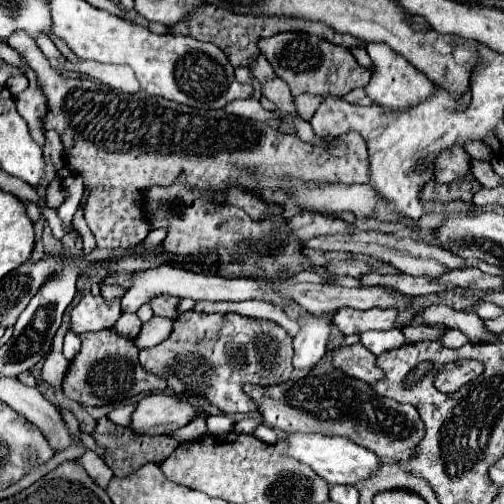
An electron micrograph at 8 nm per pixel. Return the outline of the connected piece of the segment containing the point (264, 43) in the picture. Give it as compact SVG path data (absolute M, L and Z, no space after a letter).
M280 32L272 38L258 40L258 48L266 54L276 76L288 86L292 96L300 94L322 94L322 96L344 96L354 88L364 88L370 82L370 72L362 68L348 48L330 44L328 40L306 34L306 32Z

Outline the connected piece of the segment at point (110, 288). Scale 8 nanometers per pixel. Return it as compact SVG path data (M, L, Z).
M105 283L100 284L101 295L107 301L115 299L121 299L126 293L126 288L119 285L107 285Z

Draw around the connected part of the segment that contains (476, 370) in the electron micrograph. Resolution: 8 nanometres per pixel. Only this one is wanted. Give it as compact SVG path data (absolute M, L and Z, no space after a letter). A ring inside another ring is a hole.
M458 360L452 362L448 366L444 366L436 378L434 378L434 386L444 392L444 394L452 394L458 388L462 388L464 384L468 384L470 380L474 380L476 376L480 376L484 370L482 362L478 360Z

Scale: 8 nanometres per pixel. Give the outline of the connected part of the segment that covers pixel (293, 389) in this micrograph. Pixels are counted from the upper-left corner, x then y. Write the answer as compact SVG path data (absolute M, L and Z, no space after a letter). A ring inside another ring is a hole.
M342 370L306 376L298 382L282 382L276 386L244 384L244 392L256 402L266 424L276 430L344 436L358 446L372 450L380 458L386 456L406 462L416 454L416 446L424 436L422 418L414 406L392 402L390 398L376 394L370 384L346 376ZM288 402L294 402L294 406Z

